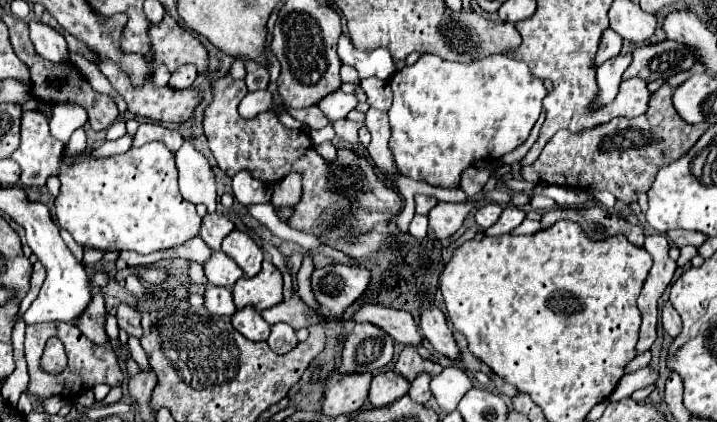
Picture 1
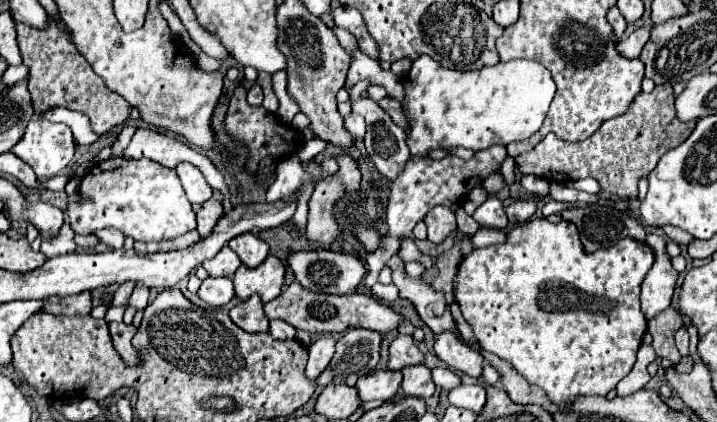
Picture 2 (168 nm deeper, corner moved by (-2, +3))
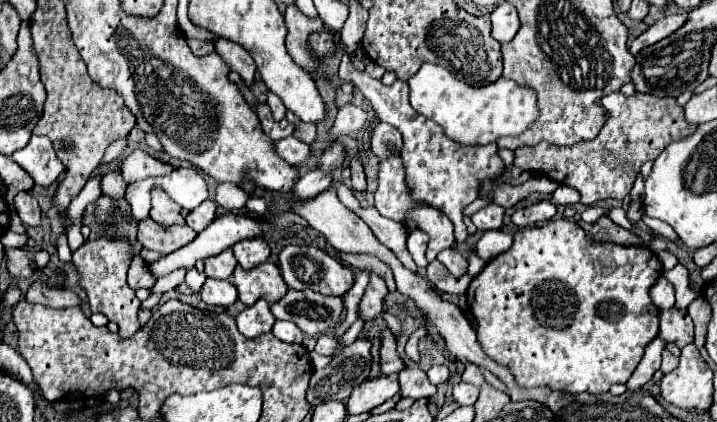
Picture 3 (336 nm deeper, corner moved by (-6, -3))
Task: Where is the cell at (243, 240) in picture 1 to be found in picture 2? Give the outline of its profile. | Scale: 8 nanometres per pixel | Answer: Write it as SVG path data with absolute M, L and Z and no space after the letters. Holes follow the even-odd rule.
M241 234L237 238L233 238L229 242L229 248L241 258L241 262L245 266L259 266L267 254L269 254L269 246L267 242L263 242L259 236L255 234Z

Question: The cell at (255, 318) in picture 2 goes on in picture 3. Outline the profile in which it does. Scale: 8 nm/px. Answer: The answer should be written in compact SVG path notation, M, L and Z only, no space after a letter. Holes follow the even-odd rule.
M259 298L253 306L239 312L235 320L237 320L239 332L247 338L257 338L261 334L267 334L267 332L271 332L273 324L275 324L275 318L269 310L269 304L263 298Z

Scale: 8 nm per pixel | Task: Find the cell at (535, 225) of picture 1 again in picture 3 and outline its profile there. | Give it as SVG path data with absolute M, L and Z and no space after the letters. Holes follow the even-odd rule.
M489 204L483 210L475 212L471 216L471 220L473 220L473 224L477 226L479 232L485 232L485 230L499 230L499 228L503 228L503 216L505 216L505 208L503 206Z

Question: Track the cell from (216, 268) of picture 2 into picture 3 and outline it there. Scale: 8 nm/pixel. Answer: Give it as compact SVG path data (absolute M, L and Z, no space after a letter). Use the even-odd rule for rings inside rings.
M229 248L227 252L217 254L217 256L211 256L211 258L205 260L205 274L207 274L209 278L227 280L227 278L231 278L235 266L237 266L237 260L235 260L235 256L233 256L233 250Z

